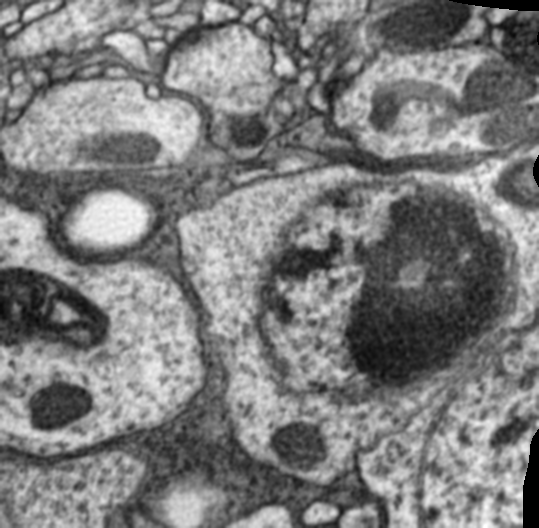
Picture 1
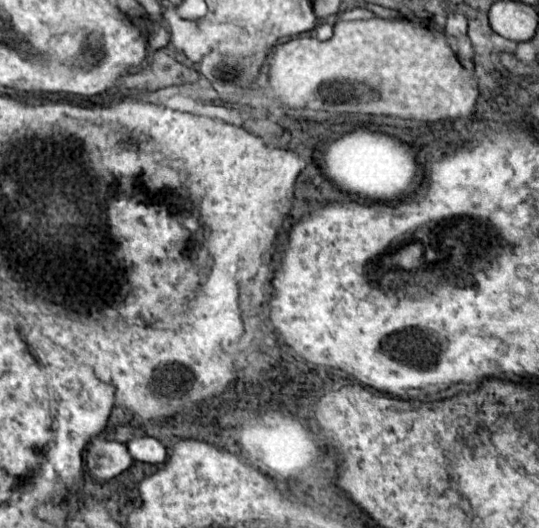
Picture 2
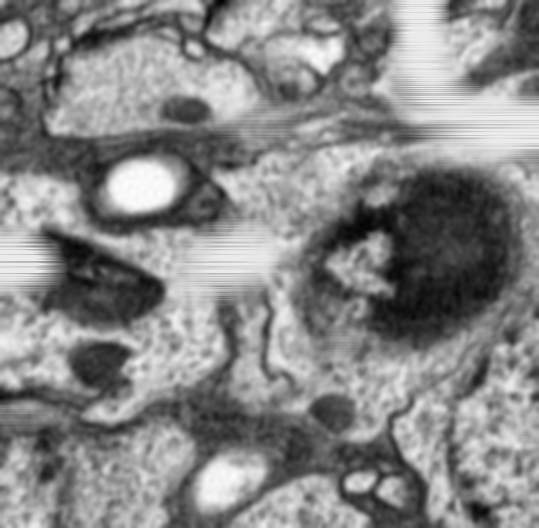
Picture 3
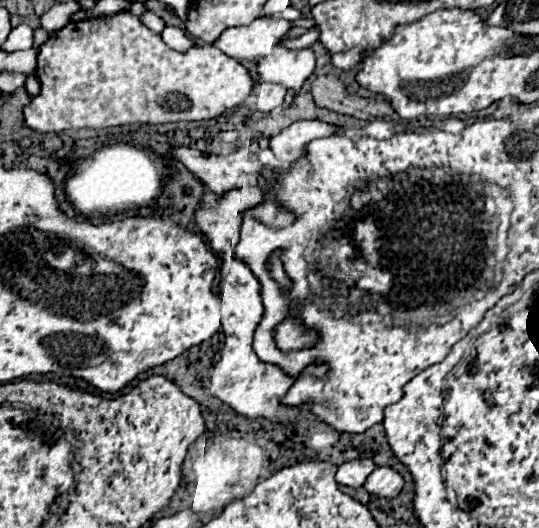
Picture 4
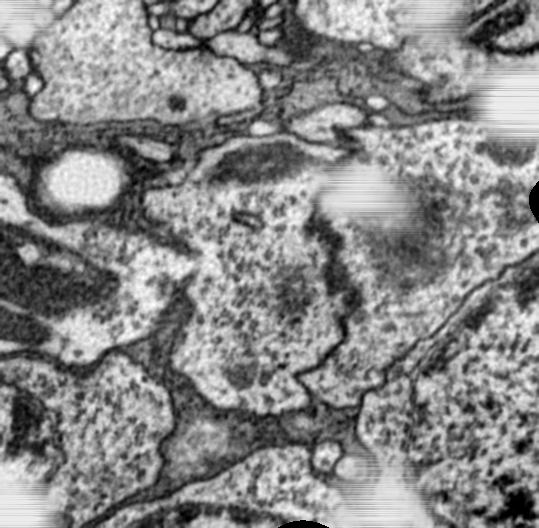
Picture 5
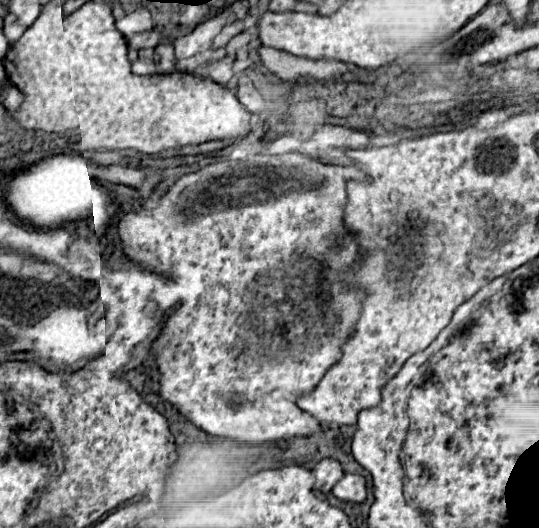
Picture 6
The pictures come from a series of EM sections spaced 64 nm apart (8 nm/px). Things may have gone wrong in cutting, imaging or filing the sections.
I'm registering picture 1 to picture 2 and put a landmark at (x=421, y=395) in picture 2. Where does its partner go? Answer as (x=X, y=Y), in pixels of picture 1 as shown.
(x=48, y=451)

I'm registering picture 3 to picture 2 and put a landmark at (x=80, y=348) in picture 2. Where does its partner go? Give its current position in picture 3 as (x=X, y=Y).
(x=425, y=381)

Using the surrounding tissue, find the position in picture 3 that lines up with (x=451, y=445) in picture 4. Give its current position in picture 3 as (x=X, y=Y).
(x=457, y=453)

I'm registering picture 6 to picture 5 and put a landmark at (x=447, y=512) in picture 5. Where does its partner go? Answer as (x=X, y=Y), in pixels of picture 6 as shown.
(x=447, y=527)

